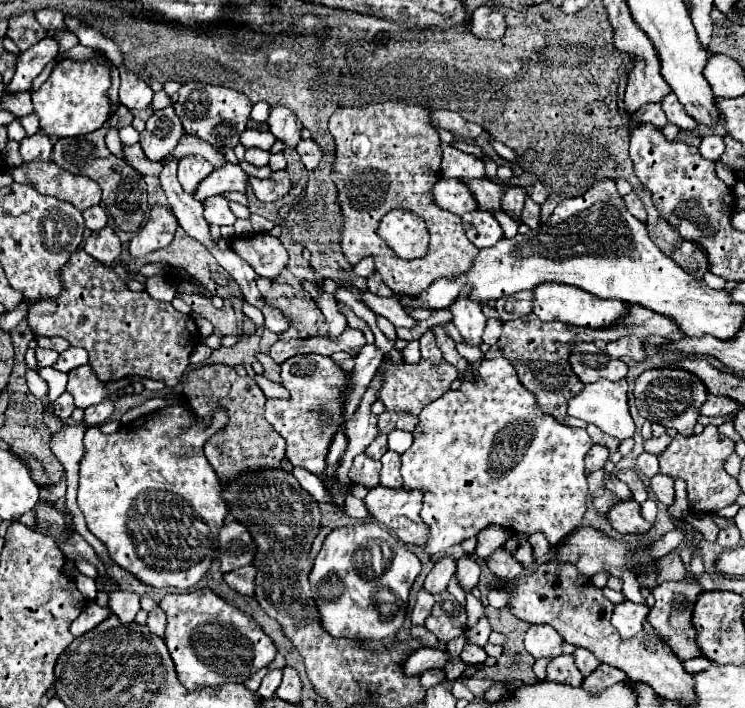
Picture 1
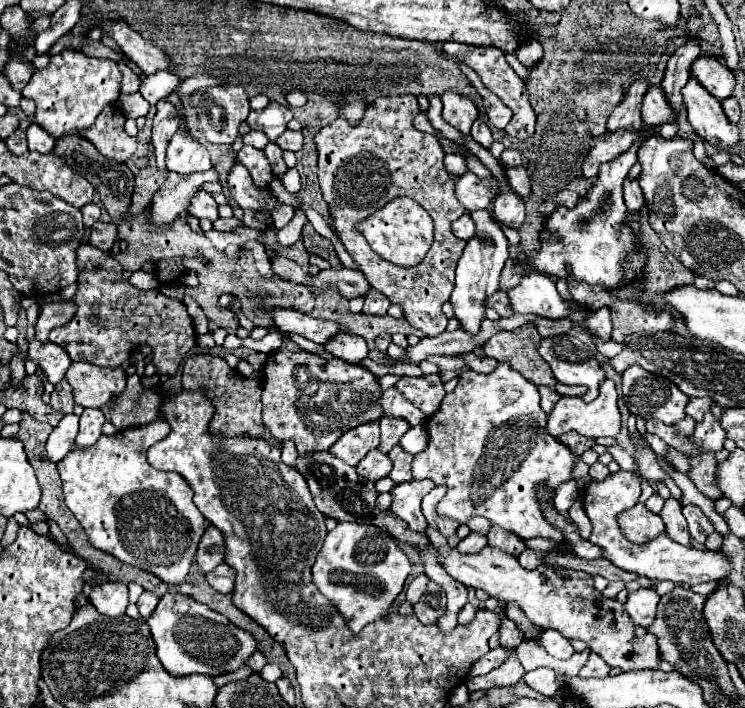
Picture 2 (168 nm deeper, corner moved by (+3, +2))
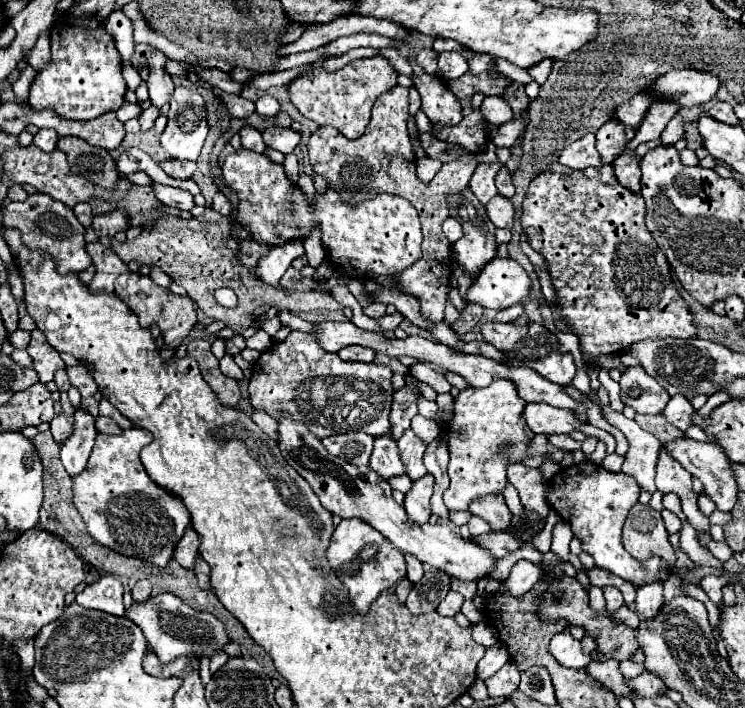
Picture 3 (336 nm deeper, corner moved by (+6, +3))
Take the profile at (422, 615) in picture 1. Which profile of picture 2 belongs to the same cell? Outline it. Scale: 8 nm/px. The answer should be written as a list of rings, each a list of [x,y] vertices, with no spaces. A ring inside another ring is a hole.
[[[418,574],[410,584],[408,584],[408,590],[406,590],[406,600],[412,604],[412,602],[418,602],[418,598],[426,592],[426,584],[430,582],[430,578],[426,578],[426,574]]]

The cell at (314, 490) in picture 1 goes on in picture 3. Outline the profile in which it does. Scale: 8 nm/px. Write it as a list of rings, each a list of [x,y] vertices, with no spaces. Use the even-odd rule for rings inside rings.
[[[255,411],[253,413],[253,417],[251,417],[259,427],[261,427],[261,431],[263,433],[267,433],[269,437],[273,437],[273,441],[275,443],[279,443],[279,433],[277,433],[277,421],[273,419],[273,417],[269,417],[267,413],[261,413],[261,411]]]

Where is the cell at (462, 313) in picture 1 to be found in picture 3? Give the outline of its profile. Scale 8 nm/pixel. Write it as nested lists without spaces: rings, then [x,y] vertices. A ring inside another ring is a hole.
[[[465,189],[459,195],[449,195],[447,201],[449,201],[451,217],[455,217],[457,221],[461,221],[461,225],[463,225],[463,237],[457,243],[453,243],[453,249],[457,253],[457,265],[461,267],[463,275],[475,279],[475,277],[479,277],[483,265],[487,265],[489,261],[493,261],[497,257],[495,225],[491,225],[491,221],[487,219],[485,207],[479,203],[479,199],[469,189]]]

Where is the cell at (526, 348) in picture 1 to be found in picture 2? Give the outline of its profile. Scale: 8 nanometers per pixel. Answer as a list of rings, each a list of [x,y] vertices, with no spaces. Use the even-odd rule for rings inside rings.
[[[526,324],[514,332],[498,332],[494,334],[486,344],[484,352],[486,356],[496,358],[498,362],[510,364],[512,370],[518,370],[526,380],[534,382],[546,382],[546,386],[554,388],[556,378],[550,374],[550,366],[538,358],[536,342],[542,338],[536,332],[534,324]]]

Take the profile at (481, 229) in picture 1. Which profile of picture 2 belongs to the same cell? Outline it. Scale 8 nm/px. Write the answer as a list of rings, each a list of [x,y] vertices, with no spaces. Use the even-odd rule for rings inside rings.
[[[464,214],[462,218],[458,218],[458,220],[454,220],[454,224],[452,224],[452,232],[454,232],[454,236],[458,236],[460,240],[468,240],[468,238],[472,238],[474,236],[474,222],[468,218],[468,214]]]

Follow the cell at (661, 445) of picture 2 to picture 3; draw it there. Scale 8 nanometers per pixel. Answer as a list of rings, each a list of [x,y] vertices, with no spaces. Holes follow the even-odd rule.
[[[663,447],[657,459],[657,489],[661,493],[677,493],[683,505],[683,513],[691,521],[691,525],[697,531],[709,531],[709,519],[697,507],[697,495],[691,489],[691,481],[693,477]]]

